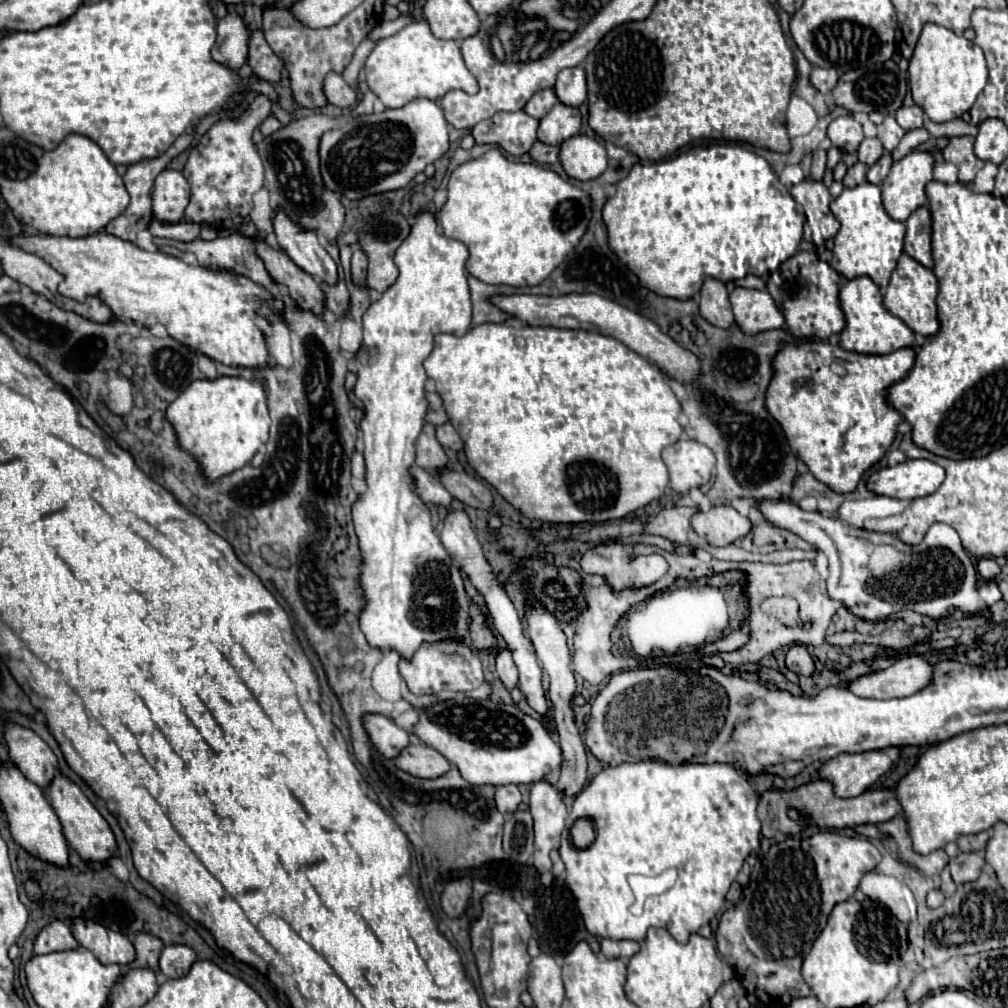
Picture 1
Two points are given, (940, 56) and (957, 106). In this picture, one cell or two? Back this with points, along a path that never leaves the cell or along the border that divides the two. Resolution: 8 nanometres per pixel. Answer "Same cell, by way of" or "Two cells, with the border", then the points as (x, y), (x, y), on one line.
Same cell, by way of (951, 92)

